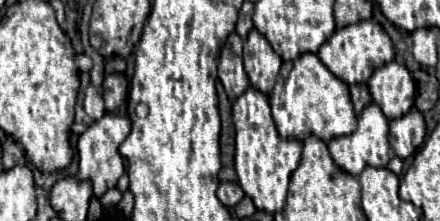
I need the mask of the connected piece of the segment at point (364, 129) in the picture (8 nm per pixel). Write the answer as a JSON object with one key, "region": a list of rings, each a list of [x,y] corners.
{"region":[[[370,103],[360,111],[356,131],[350,133],[350,135],[334,137],[332,141],[328,141],[328,149],[330,149],[330,155],[334,157],[338,167],[346,169],[352,175],[360,175],[366,165],[386,167],[388,161],[394,157],[394,149],[392,149],[388,137],[390,137],[390,131],[388,131],[386,115],[382,113],[382,109],[376,103]]]}

